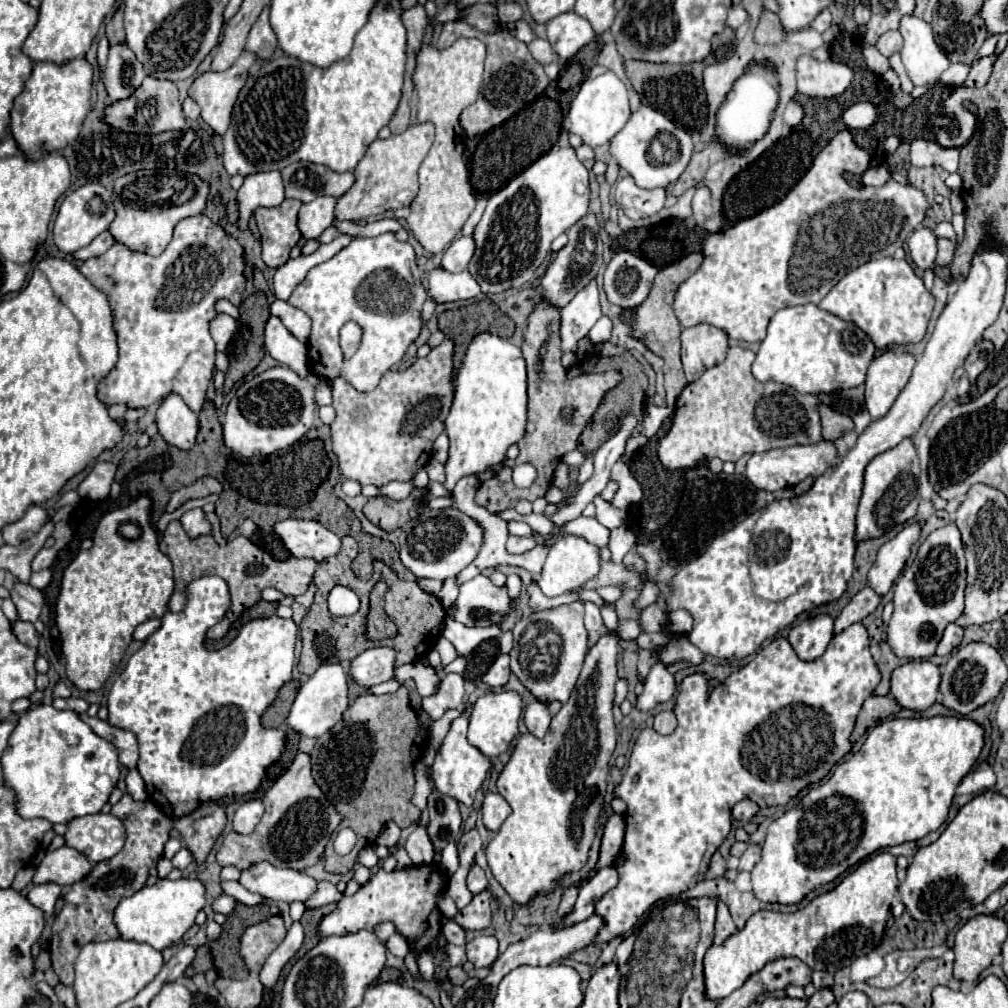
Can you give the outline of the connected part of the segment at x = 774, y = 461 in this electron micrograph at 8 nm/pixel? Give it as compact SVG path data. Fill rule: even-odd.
M819 440L819 444L805 444L805 446L795 444L791 448L775 448L775 450L753 454L751 460L747 462L745 476L755 488L775 492L781 488L797 486L808 476L818 477L825 474L833 466L835 460L837 460L837 448L831 440Z

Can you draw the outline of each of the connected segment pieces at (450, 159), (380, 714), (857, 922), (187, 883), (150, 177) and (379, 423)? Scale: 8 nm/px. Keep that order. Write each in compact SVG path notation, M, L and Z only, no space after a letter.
M427 32L423 48L417 56L415 86L419 92L419 122L435 124L435 140L431 150L419 168L419 194L411 202L411 214L407 218L411 232L421 242L421 246L435 254L443 252L459 234L469 214L475 210L477 194L469 182L469 168L462 155L466 137L460 125L461 110L473 104L479 96L483 62L485 62L485 44L477 38L459 38L445 50L435 50L427 46L431 32Z
M401 686L397 692L393 694L363 694L359 696L343 714L343 722L345 724L335 724L335 728L331 728L331 732L325 732L323 736L319 736L315 750L311 752L311 764L313 764L313 778L315 782L321 786L321 790L325 792L325 796L335 804L335 808L341 808L345 820L343 826L349 826L355 830L357 834L357 844L355 848L347 854L347 856L339 856L333 852L331 844L325 848L325 868L329 872L339 872L345 874L351 870L351 866L355 864L355 856L363 846L371 846L377 838L377 834L381 832L383 824L387 820L395 820L401 828L415 824L421 816L421 810L415 808L409 800L413 796L413 788L415 788L415 776L413 776L413 762L417 762L429 744L429 736L427 736L427 728L421 724L419 716L415 714L415 710L411 708L409 702L409 692L405 686Z
M879 852L875 856L869 856L865 862L861 862L853 872L849 872L833 890L815 896L805 908L783 914L783 912L755 912L743 930L729 936L721 946L711 946L705 954L705 996L709 1000L723 1000L733 990L737 990L751 974L761 970L769 960L781 958L781 956L797 956L803 960L811 970L829 970L835 972L839 968L849 966L855 958L865 956L873 946L877 946L879 938L885 932L885 924L889 918L889 908L893 898L897 896L897 872L895 872L895 856L889 852Z
M161 878L153 886L145 886L129 898L123 898L115 910L115 924L123 940L145 942L155 950L163 950L181 940L181 936L195 924L195 916L207 904L205 884L199 878Z
M163 170L163 172L131 172L127 176L121 176L119 180L115 180L115 188L113 188L113 204L115 204L115 220L111 224L111 234L115 238L115 242L121 242L125 246L129 246L131 250L137 252L145 252L151 256L159 256L167 244L171 242L171 234L177 222L191 218L191 216L199 216L205 212L205 206L211 198L211 184L207 184L203 178L195 176L195 174L179 174L175 170Z
M443 340L429 356L417 358L411 368L387 372L373 392L359 392L343 376L337 376L331 384L337 416L329 428L341 474L373 486L393 480L411 482L415 472L431 460L433 442L445 430L445 418L455 398L451 374L453 342Z

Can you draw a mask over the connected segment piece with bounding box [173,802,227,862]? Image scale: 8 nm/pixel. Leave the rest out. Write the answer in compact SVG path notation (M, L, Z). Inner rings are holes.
M215 802L201 804L191 814L173 820L175 830L179 830L181 838L185 840L185 846L191 850L191 854L195 856L197 862L205 862L215 840L223 832L225 824L227 824L225 808ZM201 812L203 812L203 816L199 816ZM195 814L199 818L195 818Z

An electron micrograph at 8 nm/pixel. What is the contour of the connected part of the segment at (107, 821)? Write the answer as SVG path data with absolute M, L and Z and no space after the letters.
M91 814L73 818L67 824L65 844L83 852L91 862L109 860L125 844L125 828L117 816Z

